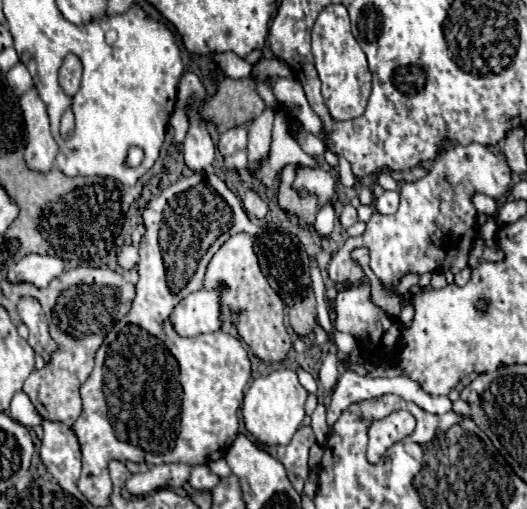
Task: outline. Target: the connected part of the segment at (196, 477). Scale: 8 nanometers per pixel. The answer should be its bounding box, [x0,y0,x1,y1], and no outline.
[188,464,220,492]

